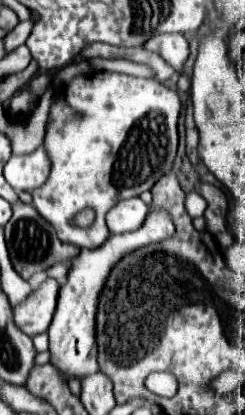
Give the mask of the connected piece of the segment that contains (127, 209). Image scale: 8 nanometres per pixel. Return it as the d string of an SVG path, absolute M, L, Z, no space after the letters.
M140 198L122 200L106 214L106 224L110 234L132 232L144 224L146 214L148 214L148 206Z

